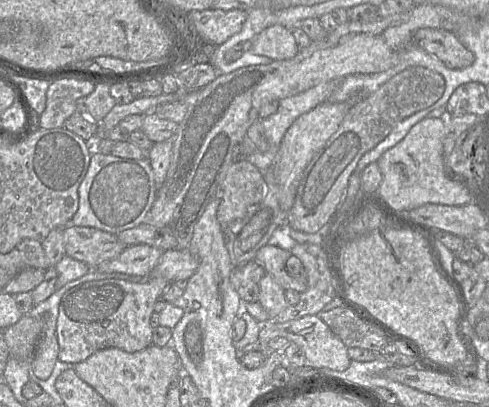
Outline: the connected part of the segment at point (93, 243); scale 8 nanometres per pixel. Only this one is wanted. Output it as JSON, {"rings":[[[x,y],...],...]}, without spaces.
{"rings":[[[69,224],[63,235],[66,255],[89,268],[116,258],[125,248],[116,235],[97,228]]]}

